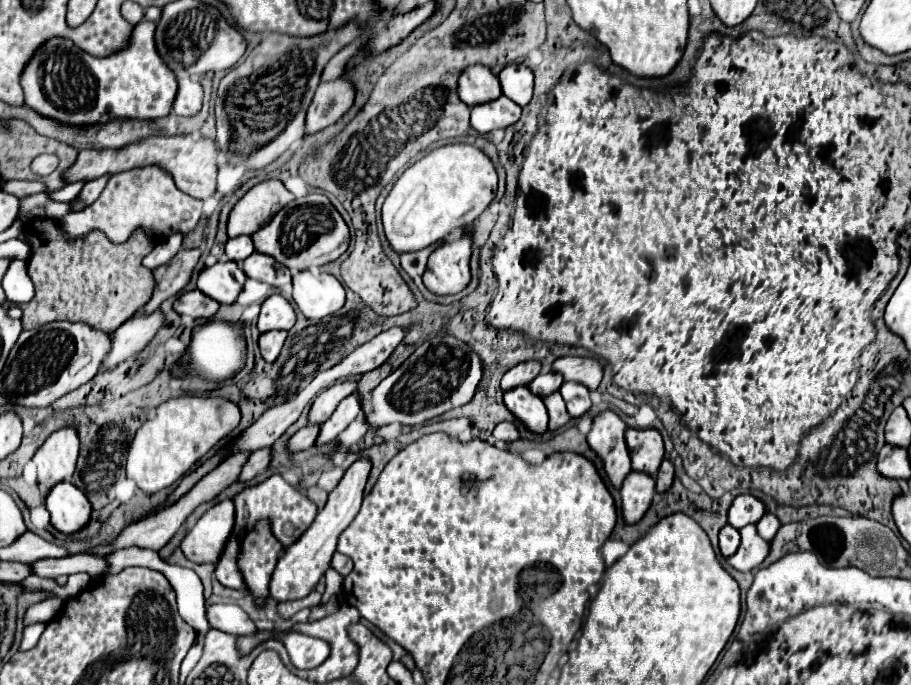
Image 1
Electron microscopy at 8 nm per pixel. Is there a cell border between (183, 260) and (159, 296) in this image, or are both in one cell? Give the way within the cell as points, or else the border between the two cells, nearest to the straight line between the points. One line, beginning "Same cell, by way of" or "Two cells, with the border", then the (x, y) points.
Same cell, by way of (178, 282), (164, 294)

